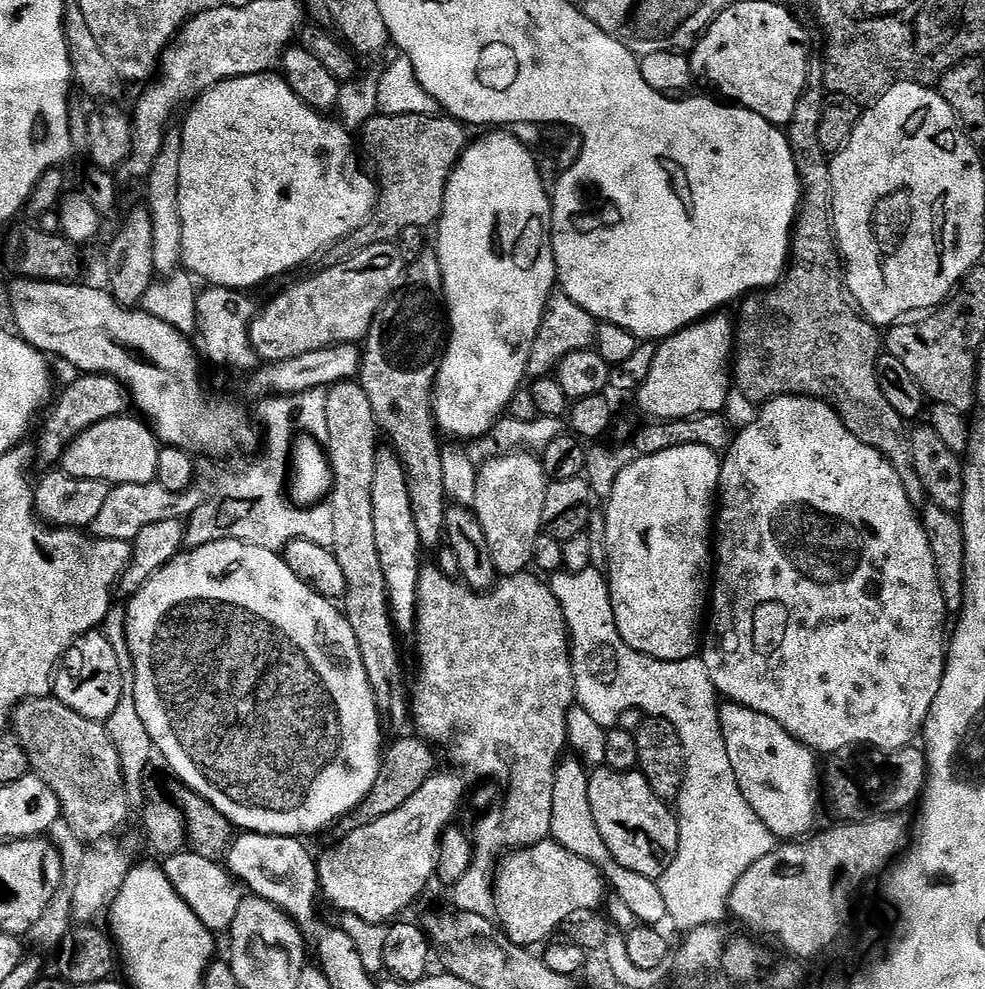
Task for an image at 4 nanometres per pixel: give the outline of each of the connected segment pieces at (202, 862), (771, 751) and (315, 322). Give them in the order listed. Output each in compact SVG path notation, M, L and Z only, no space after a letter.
M185 850L167 857L162 864L164 873L170 878L174 890L202 918L202 922L214 934L227 933L234 922L234 914L238 914L238 906L242 899L242 888L223 863L202 858L197 852Z
M721 703L720 725L722 738L726 742L726 754L730 754L730 766L734 766L738 786L746 802L750 802L754 814L758 814L758 818L762 818L762 822L766 822L766 826L781 841L796 842L807 837L817 827L816 811L819 810L820 804L822 808L822 776L820 780L820 768L816 765L817 753L795 740L784 727L774 722L774 718L758 714L741 704Z
M389 242L364 248L346 262L323 271L278 293L261 312L259 309L255 313L248 337L261 361L292 359L324 347L363 341L388 297L400 287L406 262L399 247Z

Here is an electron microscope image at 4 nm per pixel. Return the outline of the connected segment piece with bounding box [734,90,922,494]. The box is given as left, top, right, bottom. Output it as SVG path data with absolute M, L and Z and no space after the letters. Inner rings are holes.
M807 90L794 110L794 118L786 125L786 135L794 154L795 166L802 182L802 203L796 213L790 245L790 267L784 279L771 288L753 292L743 297L740 321L734 324L734 384L746 398L755 402L767 402L778 396L811 396L823 400L837 412L850 434L866 446L878 450L895 468L904 489L910 494L921 491L920 475L912 464L912 446L909 433L904 433L904 417L886 402L882 386L878 386L876 364L882 355L882 336L877 325L864 319L850 303L844 282L844 261L836 247L836 231L832 225L832 170L829 153L822 150L818 138L818 126L825 110L825 98L810 94Z

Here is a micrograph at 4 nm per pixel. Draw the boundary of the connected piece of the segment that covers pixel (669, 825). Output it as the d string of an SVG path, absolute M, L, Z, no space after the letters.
M600 766L597 772L593 771L588 777L590 786L590 810L594 810L594 822L598 822L598 831L606 841L606 846L610 846L610 854L626 870L634 870L642 878L650 878L654 881L660 881L662 874L670 870L670 862L678 854L678 834L680 833L680 821L677 813L672 812L665 801L660 800L654 794L650 782L639 772L633 770L628 772L616 772L607 766Z

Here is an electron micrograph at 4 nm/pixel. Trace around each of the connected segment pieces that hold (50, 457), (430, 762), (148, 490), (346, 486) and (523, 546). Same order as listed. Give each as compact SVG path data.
M84 374L76 379L78 380L63 392L54 414L44 424L39 442L36 442L37 461L44 468L59 465L68 448L81 433L100 421L121 415L125 411L126 402L128 403L124 386L112 376Z
M419 735L416 736L404 736L389 748L387 745L380 761L380 777L374 782L370 794L366 794L364 801L354 811L338 821L341 837L349 836L354 830L370 826L370 822L376 822L378 818L384 818L391 811L398 810L398 806L414 798L414 794L418 794L418 790L426 786L426 782L437 771L438 765L436 756L432 753L433 745Z
M155 482L151 484L120 484L111 487L106 503L95 520L92 532L101 540L126 541L131 543L147 526L156 522L181 520L191 517L204 504L205 492L193 486L177 490L162 487Z
M347 382L335 384L327 389L326 395L323 397L326 402L326 417L327 429L329 431L329 438L326 443L326 451L328 460L332 463L332 490L330 493L330 501L332 500L332 541L330 547L336 553L338 564L342 566L342 572L346 574L347 590L344 591L342 597L342 611L345 618L350 622L350 630L354 630L354 638L358 638L358 650L362 650L362 666L366 666L366 676L370 678L370 690L374 690L374 702L376 709L380 715L381 721L385 725L388 724L392 728L404 728L410 724L410 690L404 686L404 664L400 661L400 644L398 633L395 626L392 624L392 611L388 605L388 591L386 590L386 578L382 574L382 562L378 562L378 545L374 538L374 462L376 461L376 454L378 451L378 443L376 444L376 436L378 437L378 429L376 426L376 419L374 418L373 400L366 398L366 390L362 390L362 386L358 382Z
M525 450L491 457L478 469L476 517L482 530L486 530L486 542L497 573L501 577L516 576L532 564L534 542L542 535L548 475L544 473L541 457Z

